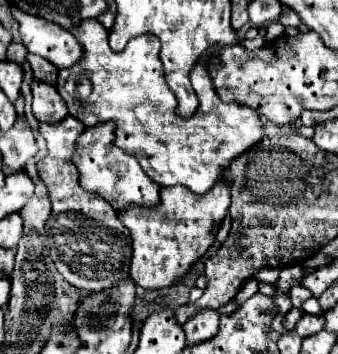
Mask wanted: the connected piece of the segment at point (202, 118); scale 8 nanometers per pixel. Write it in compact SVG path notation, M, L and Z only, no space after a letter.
M83 20L83 26L79 26L79 30L69 30L69 32L77 36L85 48L85 56L83 56L83 62L79 62L79 66L73 66L71 70L59 70L57 92L65 100L69 114L79 118L85 126L95 126L99 122L115 120L117 122L115 144L127 154L135 156L143 172L161 188L179 184L179 186L187 186L193 194L205 194L219 180L227 176L229 166L237 156L251 150L257 142L263 140L263 122L259 120L259 114L255 114L255 110L245 108L245 106L219 102L219 96L213 90L211 76L201 64L197 64L195 70L191 70L191 82L199 98L199 108L195 116L179 118L179 114L175 114L175 108L177 108L175 94L171 92L165 80L163 64L159 60L157 38L151 38L149 34L137 36L127 44L127 48L121 54L115 54L107 42L107 30L97 20Z

